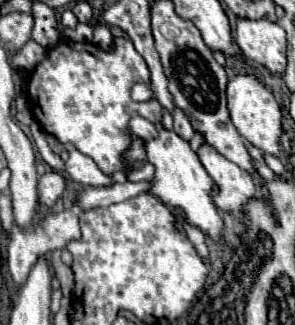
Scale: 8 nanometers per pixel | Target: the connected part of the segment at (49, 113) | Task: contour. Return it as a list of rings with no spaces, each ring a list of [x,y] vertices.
[[[114,38],[110,52],[94,46],[94,54],[82,42],[60,42],[36,66],[28,86],[28,102],[44,132],[56,136],[62,144],[72,144],[90,156],[104,174],[112,174],[124,170],[120,154],[130,142],[128,120],[136,114],[150,122],[162,120],[162,106],[156,100],[132,102],[130,90],[136,82],[150,82],[150,72],[130,40]]]

